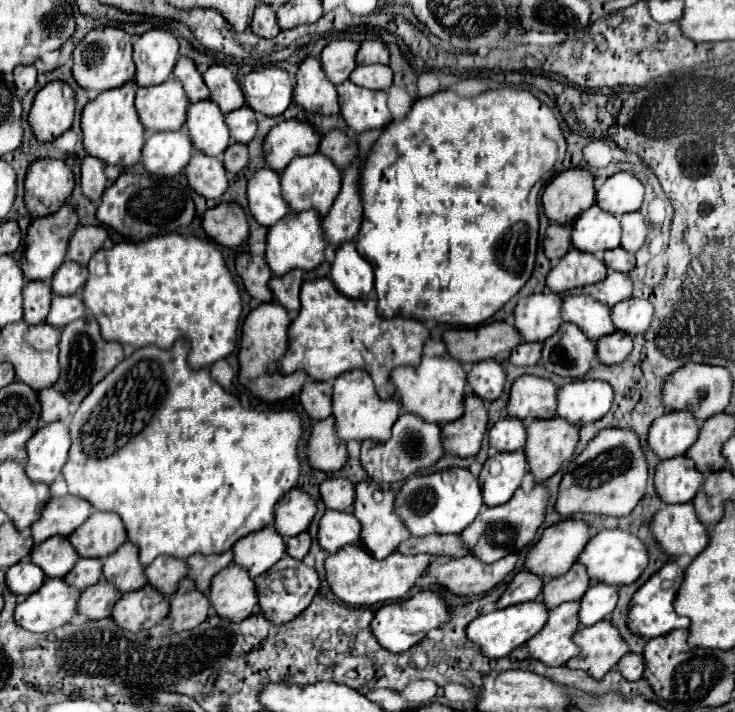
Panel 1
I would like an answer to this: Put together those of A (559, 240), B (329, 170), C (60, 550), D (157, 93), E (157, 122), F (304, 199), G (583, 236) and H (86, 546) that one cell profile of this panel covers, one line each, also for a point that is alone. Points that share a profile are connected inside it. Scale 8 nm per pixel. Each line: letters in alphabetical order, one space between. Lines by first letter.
A
B F
C
D E
G
H

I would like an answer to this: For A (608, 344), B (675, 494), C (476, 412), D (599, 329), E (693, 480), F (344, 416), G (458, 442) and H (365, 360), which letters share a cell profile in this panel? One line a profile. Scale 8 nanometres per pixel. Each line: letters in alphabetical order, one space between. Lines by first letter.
A
B E
C G
D
F
H

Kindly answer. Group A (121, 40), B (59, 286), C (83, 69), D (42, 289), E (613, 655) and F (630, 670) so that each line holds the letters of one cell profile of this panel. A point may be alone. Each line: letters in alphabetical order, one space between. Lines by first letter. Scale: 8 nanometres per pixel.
A C
B
D
E
F

